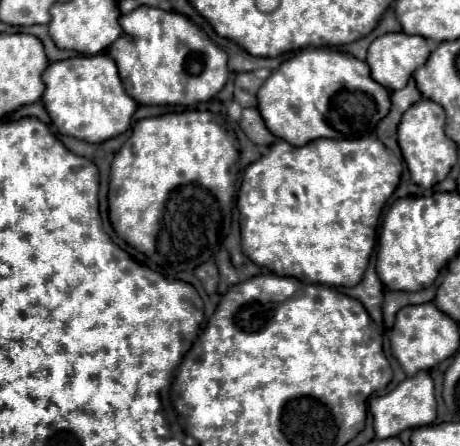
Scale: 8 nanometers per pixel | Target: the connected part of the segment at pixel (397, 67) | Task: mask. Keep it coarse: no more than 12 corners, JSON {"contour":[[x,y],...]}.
{"contour":[[407,33],[377,37],[367,51],[371,77],[395,91],[435,44]]}

